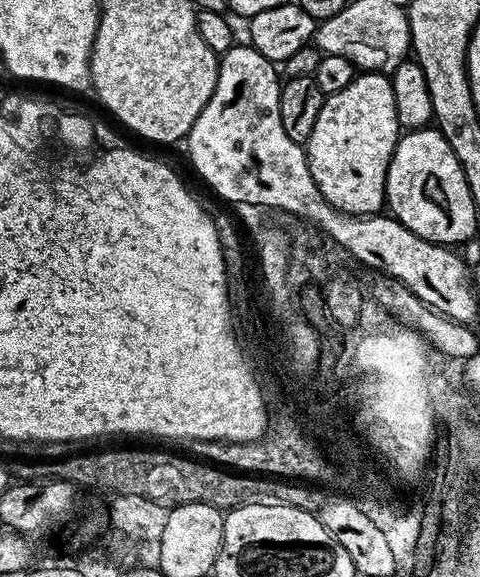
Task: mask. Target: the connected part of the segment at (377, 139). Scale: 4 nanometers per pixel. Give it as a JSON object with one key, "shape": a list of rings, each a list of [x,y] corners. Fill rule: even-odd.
{"shape":[[[359,72],[341,92],[326,95],[317,124],[305,143],[309,172],[325,200],[346,214],[370,216],[384,209],[387,173],[401,137],[391,79],[386,73]]]}

